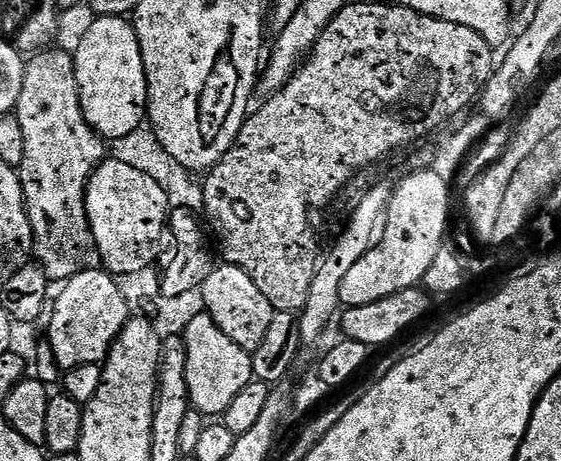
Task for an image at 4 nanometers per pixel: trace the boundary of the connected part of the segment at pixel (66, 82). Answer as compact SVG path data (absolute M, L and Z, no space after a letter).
M47 48L38 53L29 55L28 61L25 63L26 71L24 72L24 84L20 88L20 100L18 101L18 109L16 115L20 126L24 132L24 156L20 167L20 177L22 180L22 191L24 192L24 200L26 201L26 214L30 218L32 224L32 232L34 233L33 257L36 259L37 265L45 272L47 279L51 283L65 284L69 278L76 276L87 265L86 257L91 257L94 237L90 231L88 224L88 216L86 215L86 181L92 176L94 169L101 162L105 162L108 157L106 151L107 143L93 128L88 124L88 120L84 120L84 112L80 108L80 96L76 88L76 64L74 63L74 55L68 51L59 48Z

